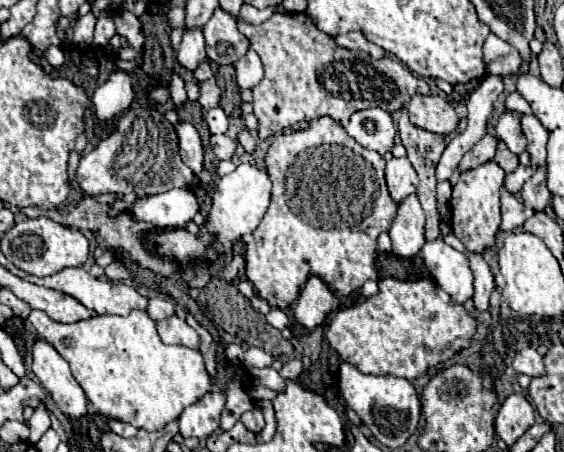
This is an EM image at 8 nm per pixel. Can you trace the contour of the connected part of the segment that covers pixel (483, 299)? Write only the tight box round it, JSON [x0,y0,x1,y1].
[469,252,495,310]

